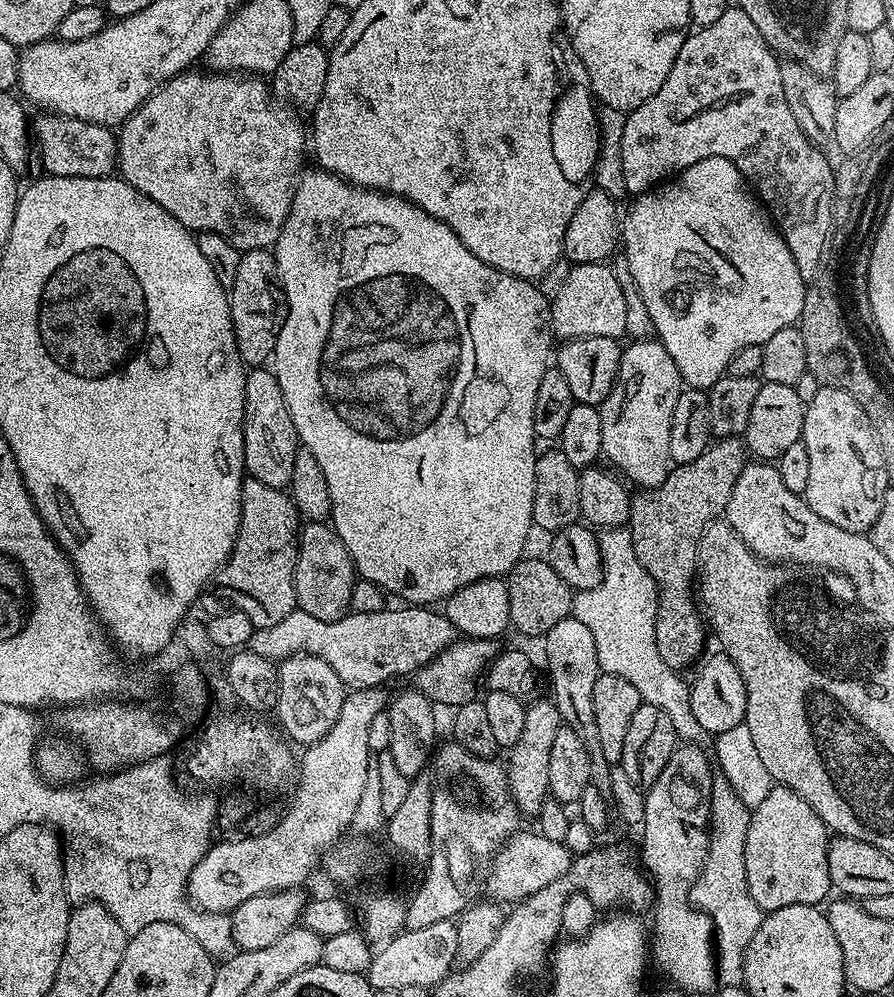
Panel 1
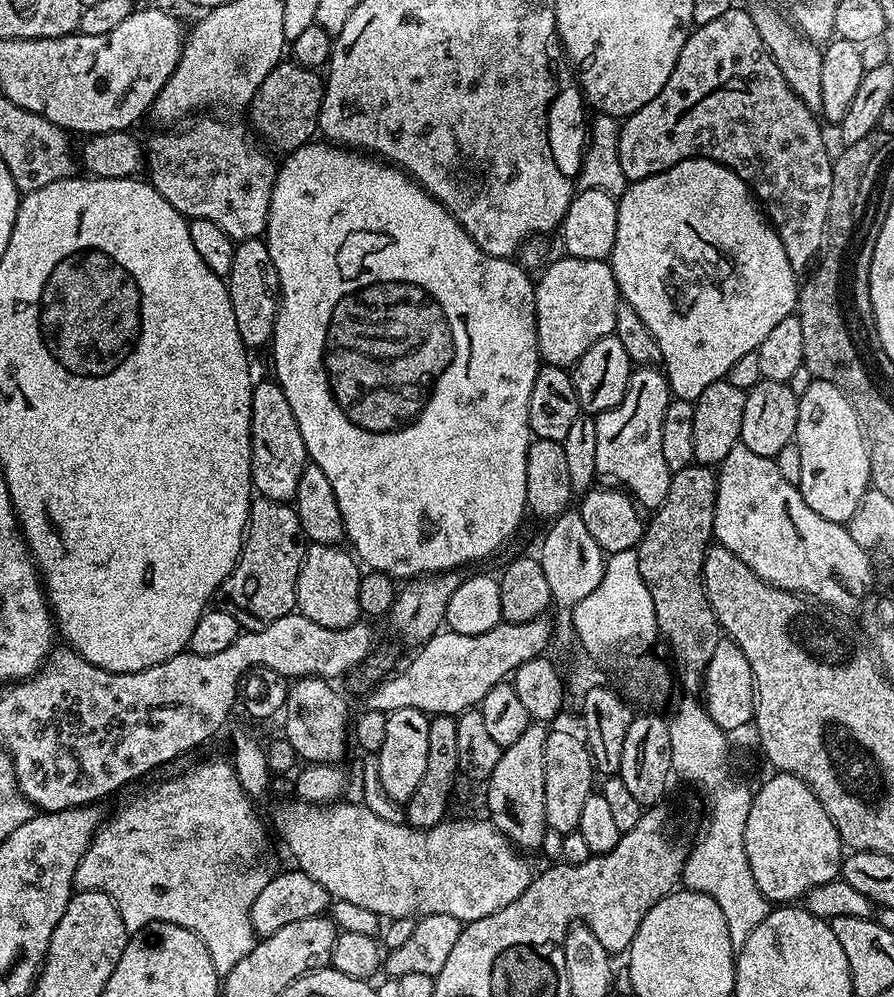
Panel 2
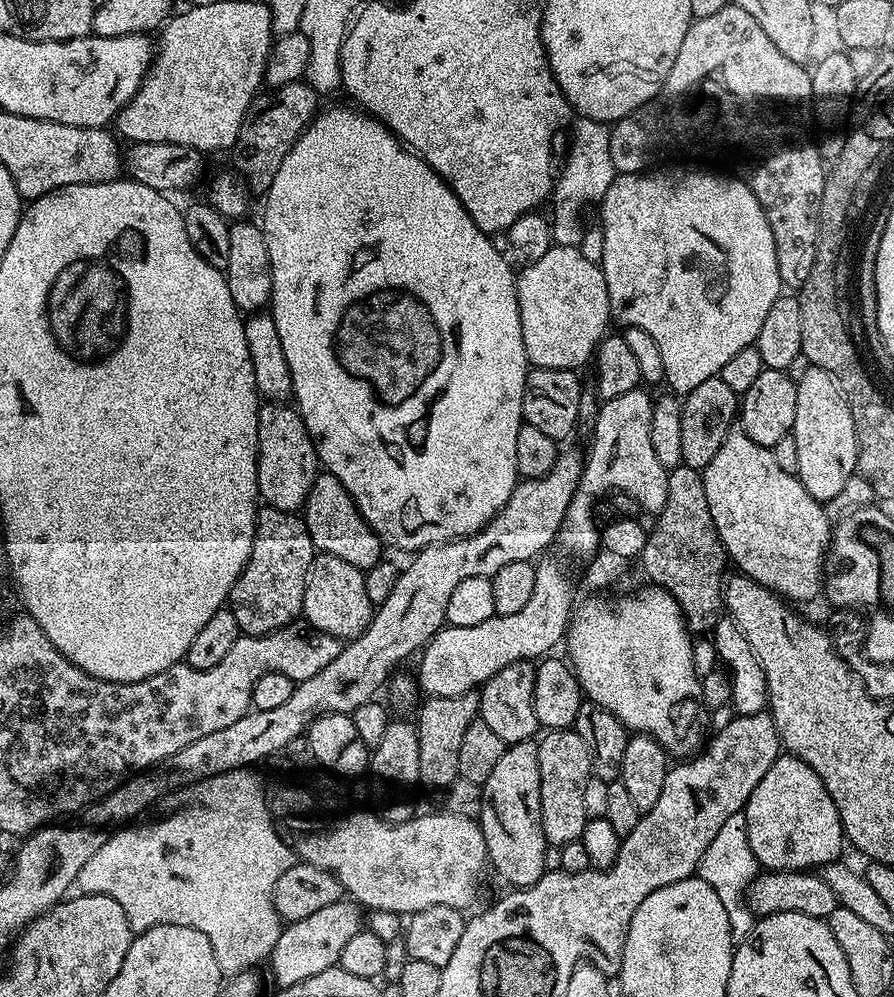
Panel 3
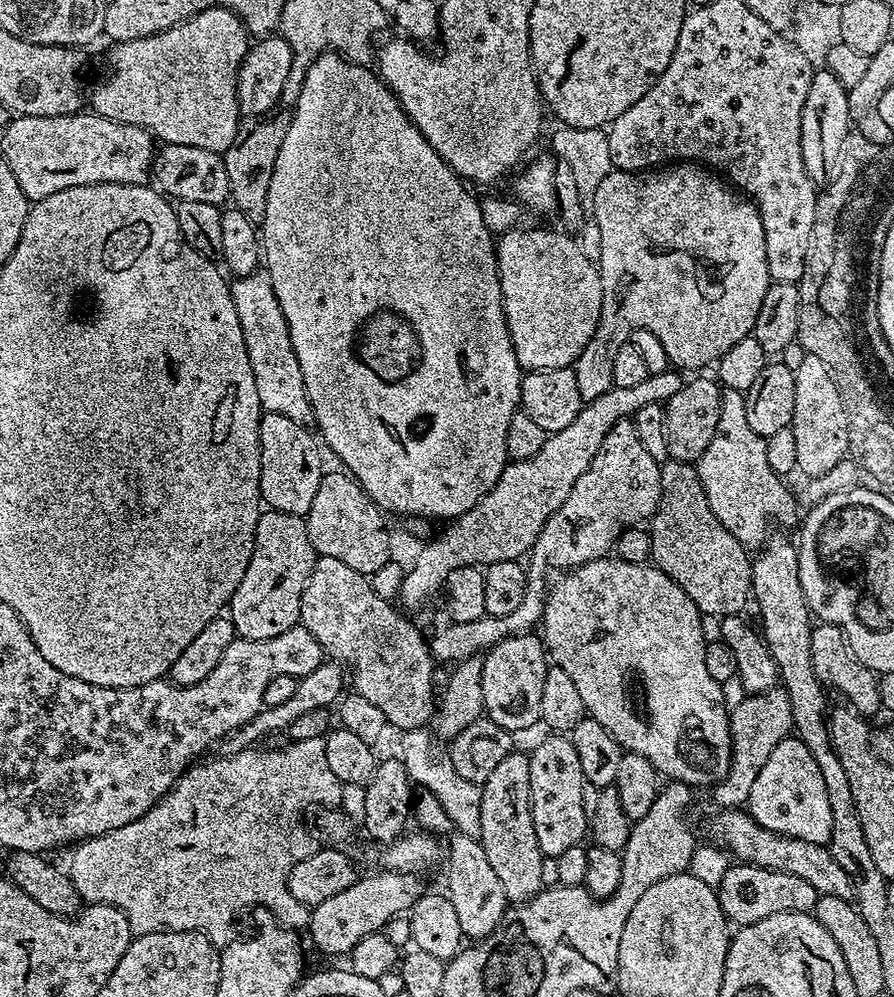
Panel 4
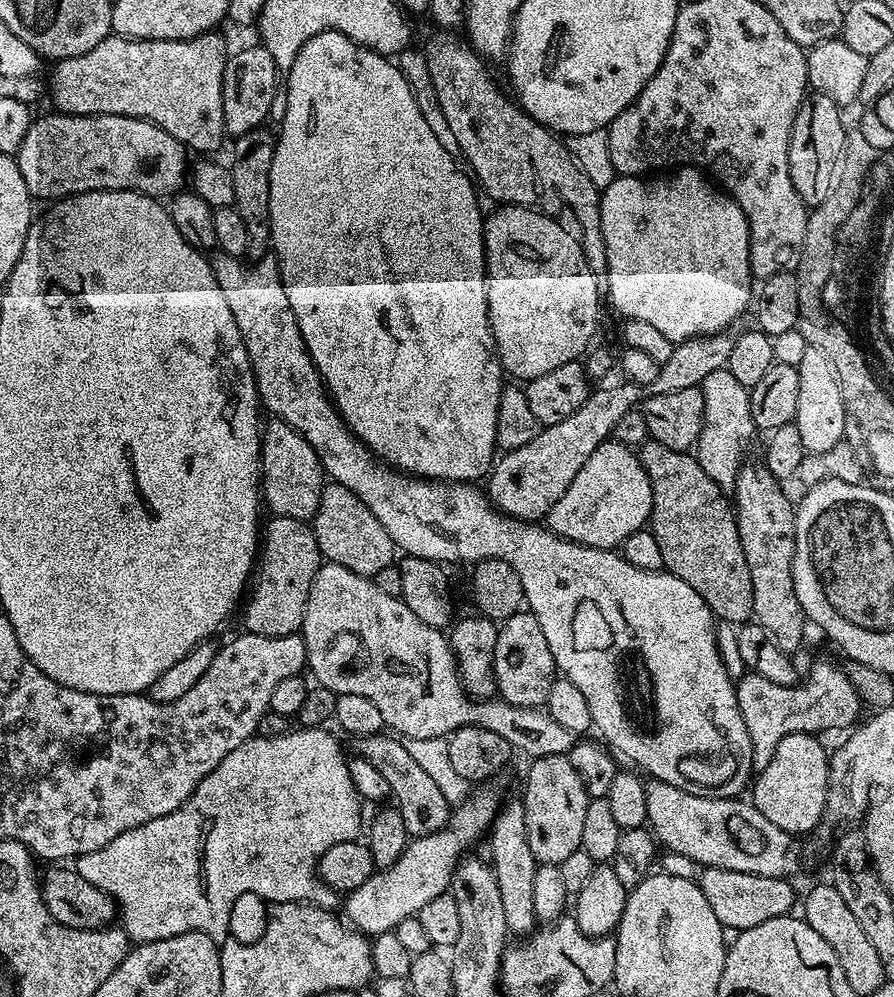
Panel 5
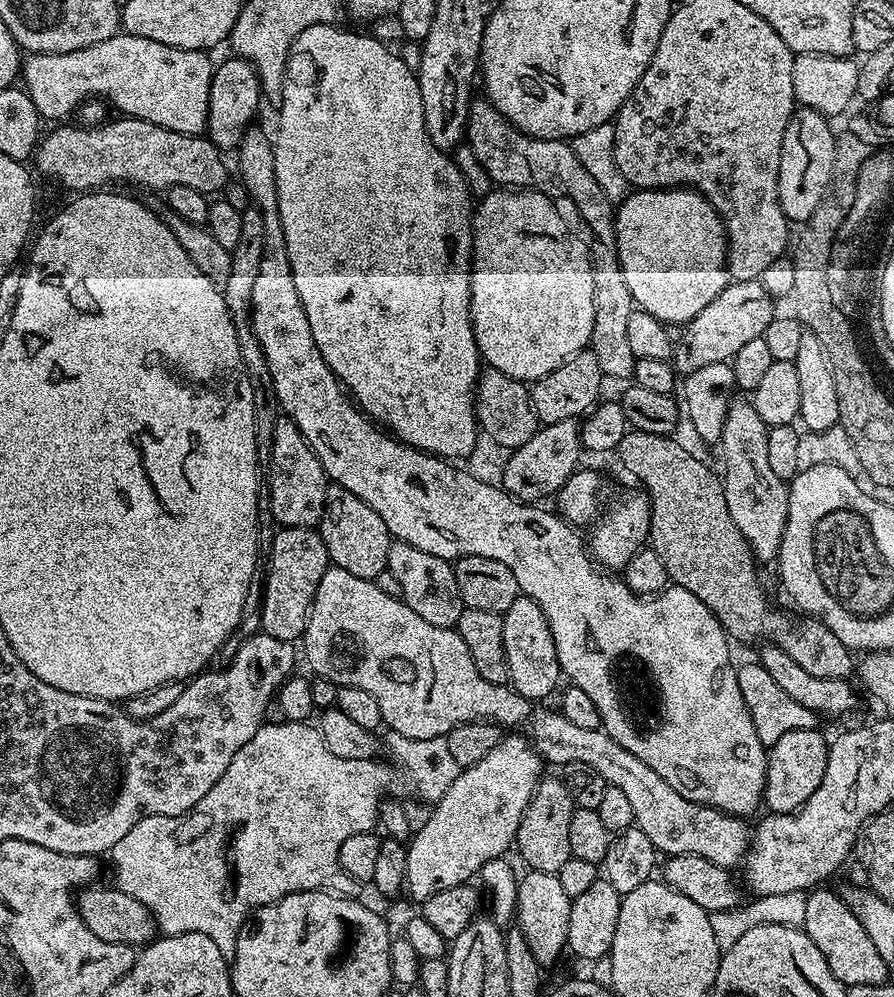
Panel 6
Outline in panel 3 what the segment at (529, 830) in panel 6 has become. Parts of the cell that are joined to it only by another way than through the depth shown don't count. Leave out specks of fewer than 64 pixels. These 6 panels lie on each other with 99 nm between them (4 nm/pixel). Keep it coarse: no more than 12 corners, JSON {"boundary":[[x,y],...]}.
{"boundary":[[572,728],[538,740],[542,830],[580,838],[590,819],[590,750]]}

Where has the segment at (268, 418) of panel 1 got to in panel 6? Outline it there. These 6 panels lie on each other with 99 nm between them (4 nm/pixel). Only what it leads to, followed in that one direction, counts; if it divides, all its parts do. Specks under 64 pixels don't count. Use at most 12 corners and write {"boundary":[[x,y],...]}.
{"boundary":[[290,419],[274,426],[266,504],[316,528],[330,481]]}

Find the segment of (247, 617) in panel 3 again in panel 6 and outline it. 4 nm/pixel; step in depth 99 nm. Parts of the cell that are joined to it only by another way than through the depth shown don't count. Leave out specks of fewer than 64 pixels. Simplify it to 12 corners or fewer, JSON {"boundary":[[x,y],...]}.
{"boundary":[[316,528],[272,536],[259,627],[299,641],[330,566]]}

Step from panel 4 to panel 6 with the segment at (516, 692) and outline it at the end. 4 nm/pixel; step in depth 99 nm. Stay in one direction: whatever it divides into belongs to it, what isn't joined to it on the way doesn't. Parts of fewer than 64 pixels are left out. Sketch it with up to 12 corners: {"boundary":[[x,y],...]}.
{"boundary":[[521,594],[502,615],[508,684],[547,701],[562,680],[542,606]]}

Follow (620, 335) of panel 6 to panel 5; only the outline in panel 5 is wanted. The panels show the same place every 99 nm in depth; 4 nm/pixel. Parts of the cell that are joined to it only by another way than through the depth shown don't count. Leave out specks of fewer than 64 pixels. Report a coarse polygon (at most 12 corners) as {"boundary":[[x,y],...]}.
{"boundary":[[450,30],[424,40],[451,143],[497,205],[565,204],[608,267],[601,189]]}

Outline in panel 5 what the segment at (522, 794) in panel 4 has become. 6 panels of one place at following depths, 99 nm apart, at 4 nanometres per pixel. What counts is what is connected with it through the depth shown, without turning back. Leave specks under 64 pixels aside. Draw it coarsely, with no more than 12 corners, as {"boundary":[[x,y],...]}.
{"boundary":[[505,799],[486,845],[513,937],[538,924],[538,865],[523,799]]}

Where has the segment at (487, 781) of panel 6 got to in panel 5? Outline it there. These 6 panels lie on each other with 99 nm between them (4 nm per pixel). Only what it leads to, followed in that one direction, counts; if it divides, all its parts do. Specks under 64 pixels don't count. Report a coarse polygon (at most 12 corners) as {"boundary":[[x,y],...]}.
{"boundary":[[480,786],[438,832],[347,893],[343,915],[375,938],[452,887],[502,796]]}

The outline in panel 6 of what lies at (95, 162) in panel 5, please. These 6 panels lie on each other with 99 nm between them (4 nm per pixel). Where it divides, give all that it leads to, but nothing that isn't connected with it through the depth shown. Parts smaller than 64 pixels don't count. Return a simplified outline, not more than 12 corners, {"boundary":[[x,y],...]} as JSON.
{"boundary":[[145,120],[53,127],[35,171],[76,194],[119,180],[219,193],[207,135]]}

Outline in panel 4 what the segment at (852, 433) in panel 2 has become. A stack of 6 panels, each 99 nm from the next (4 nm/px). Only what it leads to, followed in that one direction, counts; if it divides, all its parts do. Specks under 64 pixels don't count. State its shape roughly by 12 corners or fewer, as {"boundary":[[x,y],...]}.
{"boundary":[[826,362],[794,372],[796,466],[811,478],[849,455],[850,422]]}

